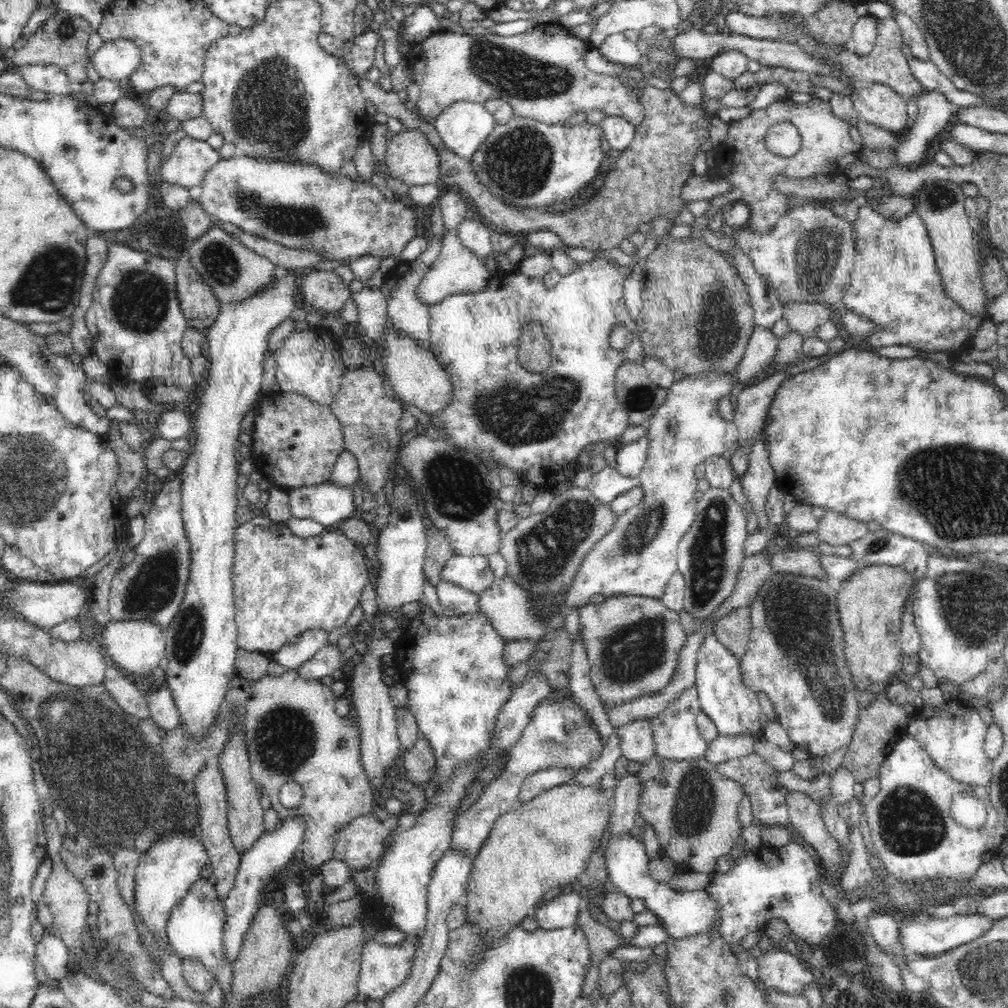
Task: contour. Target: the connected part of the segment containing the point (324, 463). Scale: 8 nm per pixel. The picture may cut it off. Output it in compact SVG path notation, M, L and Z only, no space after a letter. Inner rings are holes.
M276 392L260 399L258 415L251 416L253 422L253 444L251 457L257 470L269 481L283 489L298 489L315 486L331 480L340 453L345 449L343 426L326 404L314 403L305 395L296 392Z

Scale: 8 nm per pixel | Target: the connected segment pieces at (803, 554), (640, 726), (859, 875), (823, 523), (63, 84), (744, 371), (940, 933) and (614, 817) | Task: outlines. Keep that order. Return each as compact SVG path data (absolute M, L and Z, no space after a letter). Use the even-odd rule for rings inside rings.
M784 549L771 554L770 566L773 573L796 574L826 580L824 569L819 561L820 554L814 549Z
M650 719L628 722L624 726L616 727L616 733L620 737L622 755L628 761L643 763L654 757L656 745Z
M850 827L850 841L852 845L852 853L850 856L850 866L846 867L846 874L843 875L841 886L842 890L852 899L854 890L868 886L868 882L872 882L873 871L870 869L871 864L868 860L869 855L864 839L859 827Z
M826 511L818 522L818 540L832 546L846 546L866 536L866 523L848 518L845 514Z
M50 64L24 65L12 68L22 75L22 80L33 90L41 90L49 94L70 96L75 84L70 82L60 67Z
M754 325L754 332L750 336L742 361L737 364L735 371L741 388L743 382L749 382L767 369L778 352L778 338L766 328Z
M921 913L908 919L907 925L903 925L899 930L899 938L903 944L903 948L914 954L921 956L940 956L948 950L954 950L957 946L972 942L979 935L986 934L990 930L990 926L994 926L996 919L992 919L984 914L974 913L971 915L952 915L946 918L931 917L927 921L923 920ZM922 919L922 921L918 921Z
M629 775L617 782L611 791L615 804L610 820L610 834L622 835L633 832L642 790L641 780L637 775Z

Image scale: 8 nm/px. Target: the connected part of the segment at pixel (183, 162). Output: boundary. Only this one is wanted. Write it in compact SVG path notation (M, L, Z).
M186 136L178 140L176 150L161 164L161 180L197 192L206 172L220 159L219 149L212 149L206 141Z

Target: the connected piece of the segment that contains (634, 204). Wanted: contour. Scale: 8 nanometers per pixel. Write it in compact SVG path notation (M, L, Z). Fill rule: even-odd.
M358 76L362 96L375 104L380 112L390 118L398 118L404 130L421 130L426 139L440 152L441 169L439 184L452 186L462 194L472 198L487 224L506 234L518 232L555 232L563 242L562 247L570 253L586 256L598 250L610 250L620 246L632 232L638 232L640 224L648 224L654 218L672 218L680 213L686 203L681 199L681 188L693 175L692 160L702 144L710 141L708 115L682 101L673 90L662 90L652 85L640 88L641 103L645 110L640 124L635 125L634 140L625 148L618 159L608 168L600 190L596 190L588 200L570 210L549 212L534 208L516 208L495 197L488 188L480 184L474 174L471 161L455 155L438 137L434 125L421 118L410 105L405 106L398 94L386 91L378 82L371 82L366 76Z

